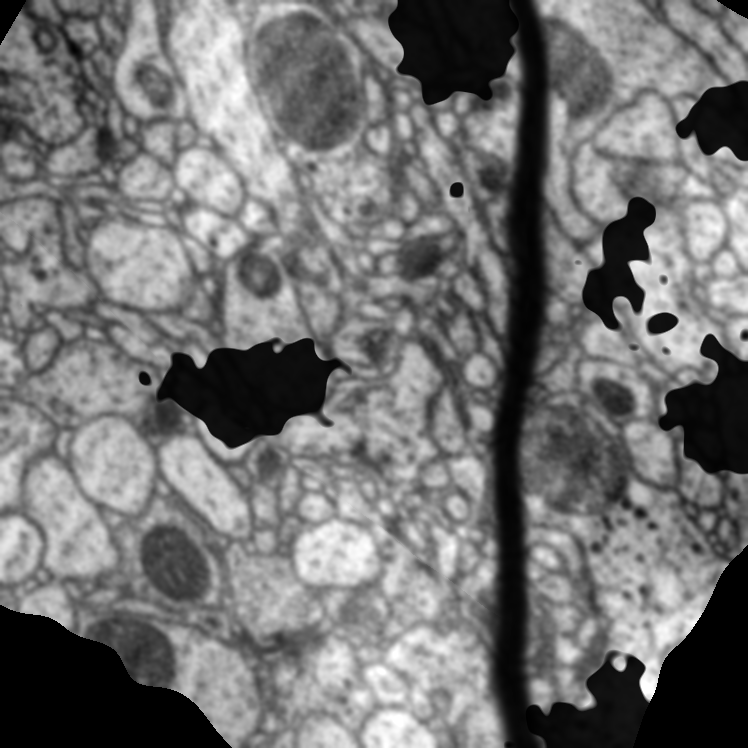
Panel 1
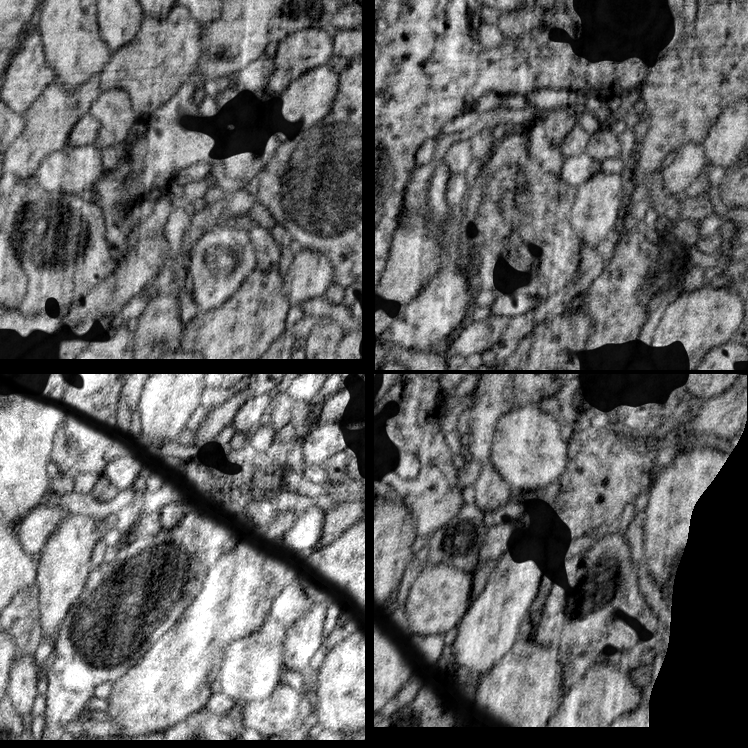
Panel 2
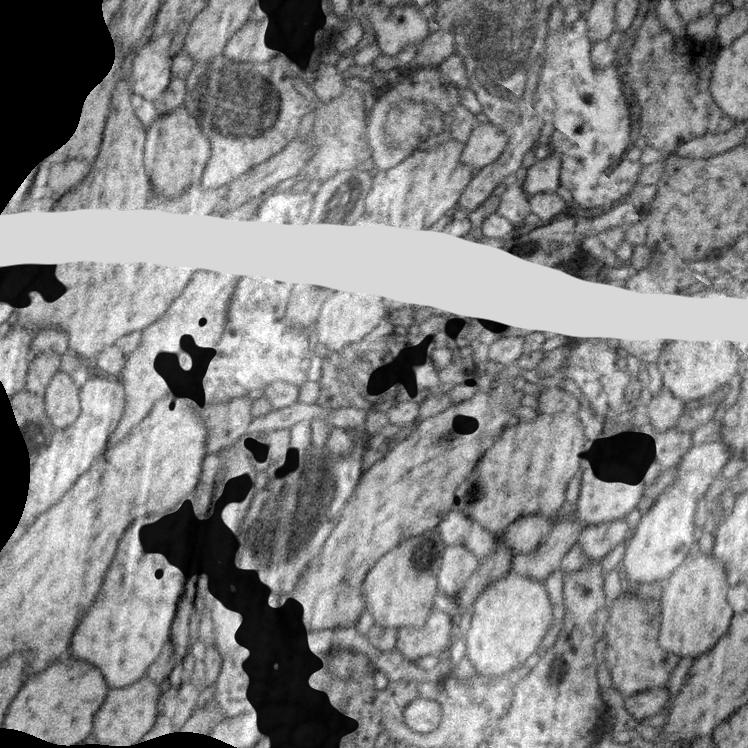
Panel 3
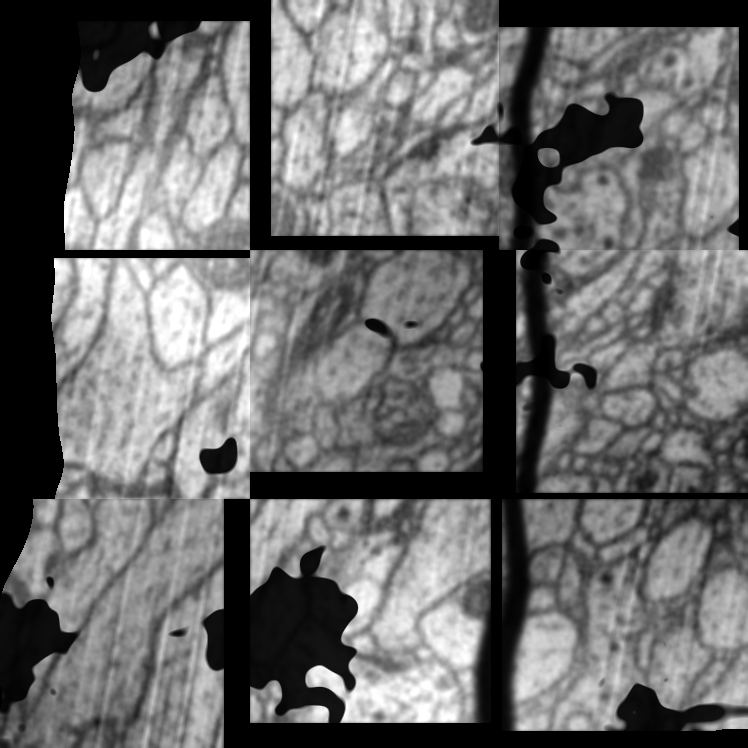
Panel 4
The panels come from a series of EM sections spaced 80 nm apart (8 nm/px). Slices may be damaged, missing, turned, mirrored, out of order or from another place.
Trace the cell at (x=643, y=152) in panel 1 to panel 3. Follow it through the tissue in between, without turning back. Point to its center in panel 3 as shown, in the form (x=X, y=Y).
(x=176, y=152)

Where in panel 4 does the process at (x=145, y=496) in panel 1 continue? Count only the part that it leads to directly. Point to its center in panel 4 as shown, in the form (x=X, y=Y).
(x=732, y=610)

